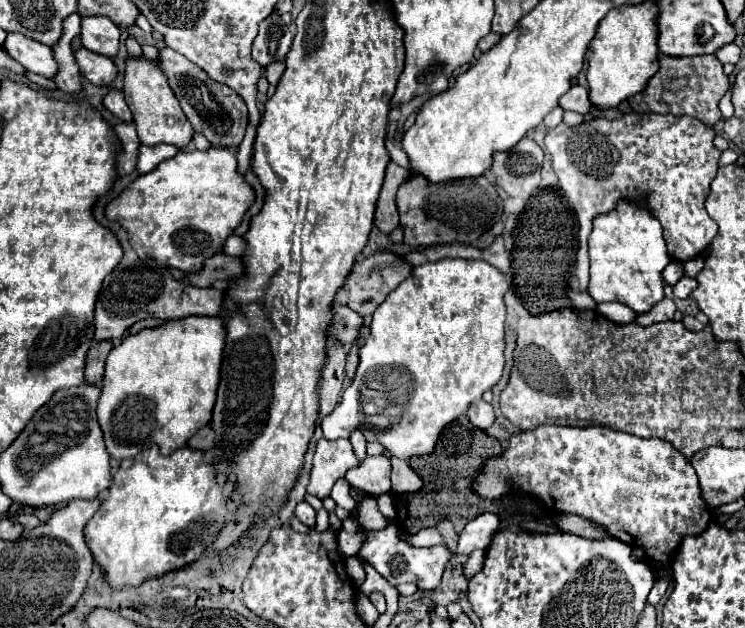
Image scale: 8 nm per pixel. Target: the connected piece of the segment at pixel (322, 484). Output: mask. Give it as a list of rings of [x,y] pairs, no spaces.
[[[321,438],[317,442],[313,454],[313,470],[311,482],[307,486],[307,494],[317,498],[327,498],[331,494],[333,484],[345,476],[347,470],[359,466],[359,458],[353,452],[353,446],[347,438],[337,438],[333,442]]]

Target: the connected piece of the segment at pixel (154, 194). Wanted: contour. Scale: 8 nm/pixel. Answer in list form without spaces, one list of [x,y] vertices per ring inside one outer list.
[[[211,146],[205,152],[181,150],[177,156],[161,162],[153,172],[139,176],[129,188],[107,206],[107,218],[119,222],[127,234],[129,244],[139,258],[153,258],[183,272],[203,270],[203,262],[223,252],[225,240],[241,224],[243,214],[255,202],[255,190],[245,182],[237,170],[237,154],[229,148]]]

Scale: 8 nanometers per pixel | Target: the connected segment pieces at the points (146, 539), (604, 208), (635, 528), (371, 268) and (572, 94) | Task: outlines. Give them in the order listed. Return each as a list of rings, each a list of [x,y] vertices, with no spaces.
[[[153,444],[151,448],[139,452],[139,456],[121,462],[113,476],[109,498],[85,526],[87,546],[91,548],[95,562],[103,566],[107,582],[113,588],[137,586],[151,576],[161,576],[175,568],[183,568],[195,562],[205,548],[215,542],[215,534],[219,534],[231,522],[229,506],[233,506],[225,484],[221,484],[217,476],[219,474],[213,464],[205,460],[205,452],[195,452],[187,446],[163,456],[159,446]]]
[[[625,114],[617,120],[607,118],[587,118],[579,126],[559,124],[549,130],[545,136],[545,148],[551,154],[553,170],[559,178],[559,184],[567,198],[573,202],[581,230],[578,231],[578,250],[576,254],[576,283],[581,292],[586,292],[589,283],[588,237],[591,232],[591,220],[597,214],[607,214],[615,208],[615,202],[621,198],[641,198],[647,196],[647,206],[653,216],[663,226],[663,236],[667,252],[677,262],[687,262],[697,258],[715,238],[717,224],[709,218],[705,210],[707,192],[711,180],[717,174],[717,160],[721,152],[713,146],[715,132],[697,118],[691,116],[673,116],[673,114]]]
[[[539,426],[529,432],[519,432],[509,438],[507,448],[499,456],[483,462],[471,488],[483,500],[501,500],[509,492],[519,492],[541,500],[549,516],[577,514],[609,532],[609,536],[623,540],[633,548],[641,548],[645,552],[645,562],[653,572],[671,566],[681,540],[685,536],[699,536],[711,522],[711,508],[701,500],[697,474],[673,444],[659,438],[639,438],[603,426]]]
[[[377,252],[369,258],[363,258],[355,262],[351,274],[345,280],[343,288],[347,290],[347,306],[359,312],[361,316],[373,314],[375,308],[389,296],[389,292],[393,292],[407,276],[411,276],[411,266],[403,262],[401,256],[395,256],[391,252]]]
[[[573,86],[567,94],[561,96],[559,106],[563,110],[571,110],[577,114],[589,114],[589,98],[587,98],[587,88],[583,86]]]

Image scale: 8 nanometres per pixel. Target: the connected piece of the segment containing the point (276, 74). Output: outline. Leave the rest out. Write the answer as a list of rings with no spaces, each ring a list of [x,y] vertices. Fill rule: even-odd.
[[[281,62],[281,64],[269,64],[269,66],[267,66],[265,76],[267,76],[267,80],[269,80],[269,84],[271,84],[271,86],[275,86],[275,84],[279,82],[279,78],[281,78],[283,70],[285,70],[285,64],[283,64],[283,62]]]

